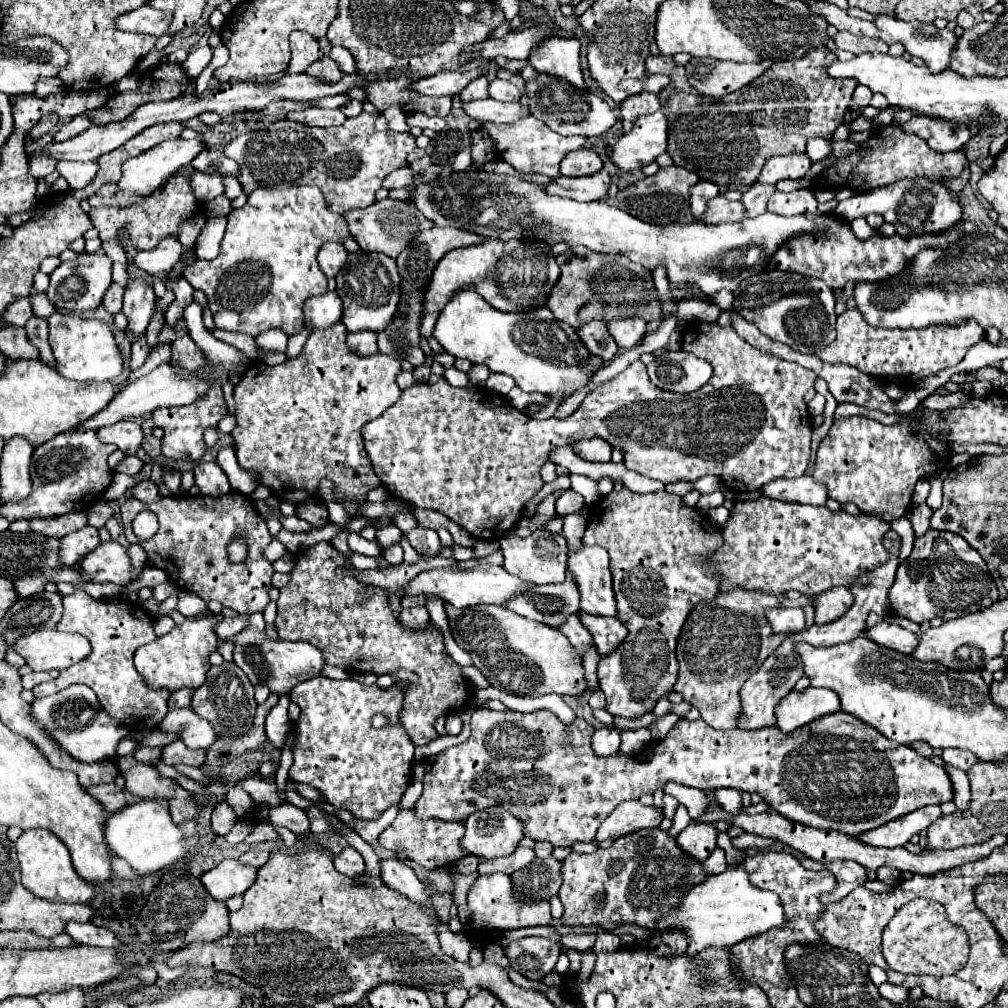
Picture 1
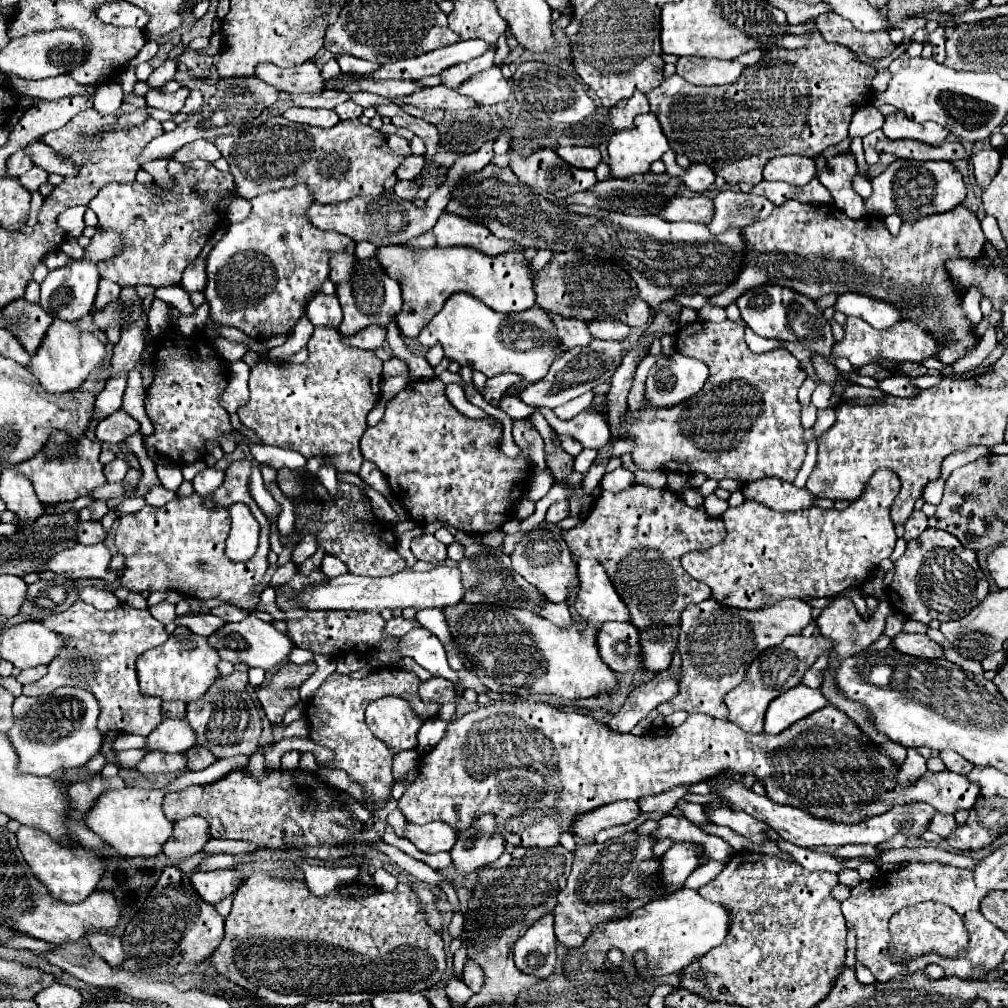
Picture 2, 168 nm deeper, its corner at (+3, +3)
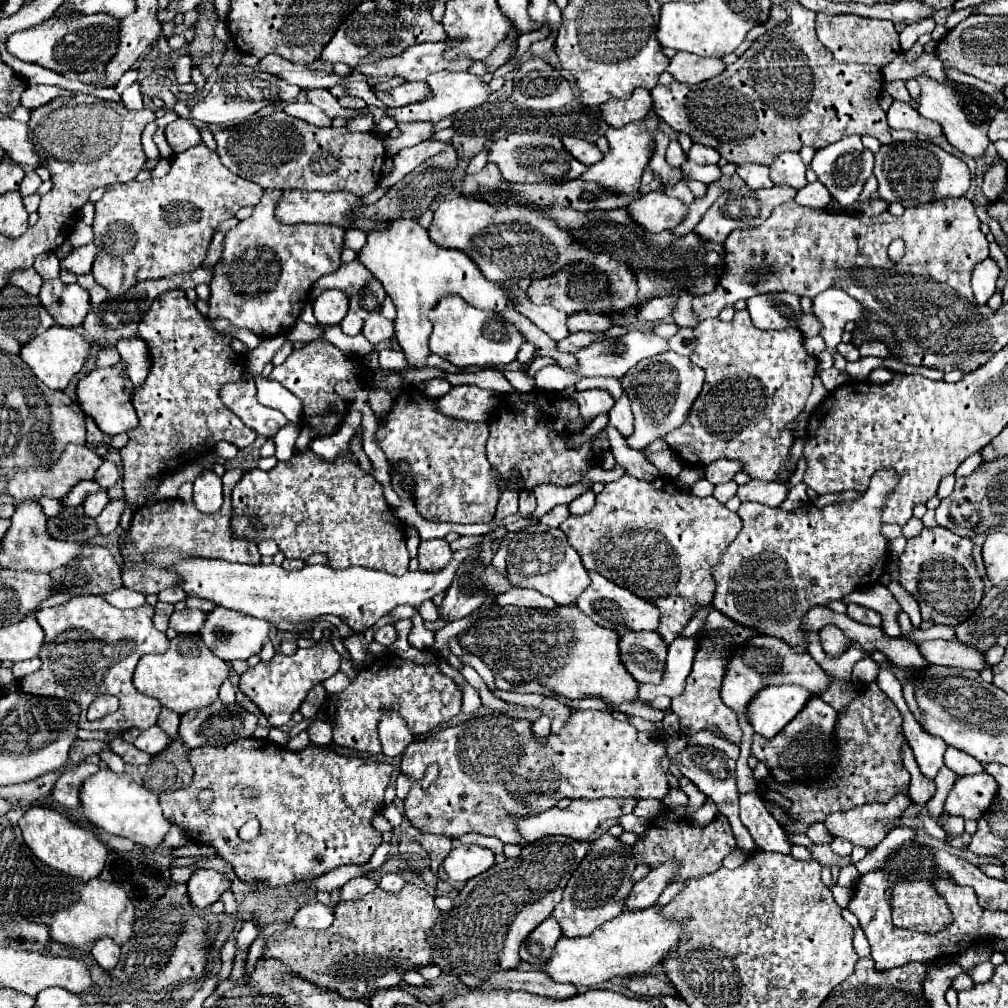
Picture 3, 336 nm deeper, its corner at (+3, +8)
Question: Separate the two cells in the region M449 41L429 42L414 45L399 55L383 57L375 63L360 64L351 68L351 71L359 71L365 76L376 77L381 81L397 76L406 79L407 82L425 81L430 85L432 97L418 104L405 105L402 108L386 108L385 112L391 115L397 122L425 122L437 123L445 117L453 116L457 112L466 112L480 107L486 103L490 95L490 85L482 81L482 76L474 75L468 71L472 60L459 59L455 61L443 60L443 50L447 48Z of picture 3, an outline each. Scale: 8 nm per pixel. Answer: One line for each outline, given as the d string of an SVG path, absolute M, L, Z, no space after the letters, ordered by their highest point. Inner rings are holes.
M449 41L421 43L406 49L402 54L383 57L375 63L354 66L351 71L359 71L365 76L376 77L381 81L397 76L406 79L407 82L420 82L437 71L468 70L473 64L472 60L443 60L443 50L448 45Z
M468 70L461 72L437 71L426 78L426 83L430 85L432 97L426 101L419 101L418 104L402 106L402 108L386 108L385 112L397 122L429 121L429 123L434 124L445 119L445 117L453 116L457 112L466 112L480 107L482 103L486 103L488 95L490 95L490 85L486 81L482 81L482 76L474 75Z

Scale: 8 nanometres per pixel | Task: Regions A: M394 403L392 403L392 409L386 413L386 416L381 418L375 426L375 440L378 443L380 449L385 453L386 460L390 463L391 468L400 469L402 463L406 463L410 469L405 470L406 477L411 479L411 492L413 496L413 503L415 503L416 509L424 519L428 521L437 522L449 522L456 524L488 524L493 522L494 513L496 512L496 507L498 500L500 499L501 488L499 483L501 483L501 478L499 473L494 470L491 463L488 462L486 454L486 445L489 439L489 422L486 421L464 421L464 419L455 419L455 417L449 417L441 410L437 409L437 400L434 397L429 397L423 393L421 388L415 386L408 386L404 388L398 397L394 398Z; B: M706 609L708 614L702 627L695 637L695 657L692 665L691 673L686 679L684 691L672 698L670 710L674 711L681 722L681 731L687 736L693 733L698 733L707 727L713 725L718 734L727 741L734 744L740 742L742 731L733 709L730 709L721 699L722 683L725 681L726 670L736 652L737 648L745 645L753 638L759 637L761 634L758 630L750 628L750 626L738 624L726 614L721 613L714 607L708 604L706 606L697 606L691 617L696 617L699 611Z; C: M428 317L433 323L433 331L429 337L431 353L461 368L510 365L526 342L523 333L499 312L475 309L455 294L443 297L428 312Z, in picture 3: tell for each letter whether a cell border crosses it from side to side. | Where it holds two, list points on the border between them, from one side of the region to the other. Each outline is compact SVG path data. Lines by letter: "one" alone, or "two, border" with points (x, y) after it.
A: one
B: one
C: one

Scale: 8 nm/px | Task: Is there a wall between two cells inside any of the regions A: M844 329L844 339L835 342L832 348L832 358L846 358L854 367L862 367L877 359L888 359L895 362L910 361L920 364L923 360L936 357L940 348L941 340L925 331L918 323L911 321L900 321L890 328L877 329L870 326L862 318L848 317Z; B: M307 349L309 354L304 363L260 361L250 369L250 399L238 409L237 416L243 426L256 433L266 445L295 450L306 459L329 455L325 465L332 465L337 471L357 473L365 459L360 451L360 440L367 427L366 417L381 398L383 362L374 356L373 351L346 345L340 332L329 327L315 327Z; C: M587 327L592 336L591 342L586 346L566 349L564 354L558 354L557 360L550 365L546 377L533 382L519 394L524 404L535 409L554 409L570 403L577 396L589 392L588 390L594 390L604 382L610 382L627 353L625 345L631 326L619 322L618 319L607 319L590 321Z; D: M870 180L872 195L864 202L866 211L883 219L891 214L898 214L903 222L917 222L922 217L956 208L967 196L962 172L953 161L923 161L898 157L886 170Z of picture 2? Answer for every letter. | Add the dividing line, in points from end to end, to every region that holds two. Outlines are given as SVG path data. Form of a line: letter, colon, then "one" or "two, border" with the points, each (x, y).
A: one
B: one
C: two, border (592, 339), (623, 340), (625, 342)
D: one

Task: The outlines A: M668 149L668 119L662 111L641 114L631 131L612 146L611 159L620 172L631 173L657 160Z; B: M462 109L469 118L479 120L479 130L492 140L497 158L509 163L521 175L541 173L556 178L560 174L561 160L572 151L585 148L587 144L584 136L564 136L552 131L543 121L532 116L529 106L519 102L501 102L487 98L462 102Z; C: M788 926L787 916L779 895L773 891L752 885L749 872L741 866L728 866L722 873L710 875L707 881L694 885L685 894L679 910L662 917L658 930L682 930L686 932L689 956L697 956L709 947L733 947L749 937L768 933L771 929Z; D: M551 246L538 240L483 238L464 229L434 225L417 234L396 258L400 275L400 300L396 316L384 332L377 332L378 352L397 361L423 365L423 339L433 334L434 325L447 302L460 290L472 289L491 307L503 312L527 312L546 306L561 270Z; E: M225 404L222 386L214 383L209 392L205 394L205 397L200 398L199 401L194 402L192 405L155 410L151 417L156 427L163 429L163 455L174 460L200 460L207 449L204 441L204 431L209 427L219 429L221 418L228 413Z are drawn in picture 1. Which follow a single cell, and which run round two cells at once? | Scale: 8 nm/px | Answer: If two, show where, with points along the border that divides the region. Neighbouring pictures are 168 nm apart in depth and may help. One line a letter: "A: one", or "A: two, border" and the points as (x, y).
A: one
B: two, border (531, 116), (526, 116), (512, 123), (494, 123), (490, 120), (479, 120)
C: one
D: two, border (484, 238), (482, 242), (450, 250), (433, 269), (423, 299), (419, 327), (423, 338)
E: one

